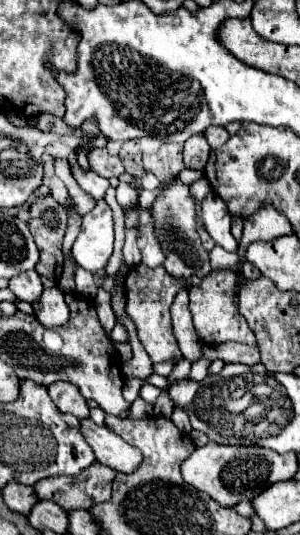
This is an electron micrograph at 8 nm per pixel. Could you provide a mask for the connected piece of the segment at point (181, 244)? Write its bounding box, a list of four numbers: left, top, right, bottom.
[150,177,212,279]

